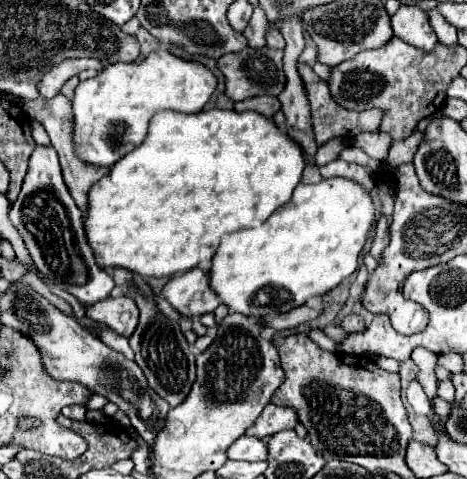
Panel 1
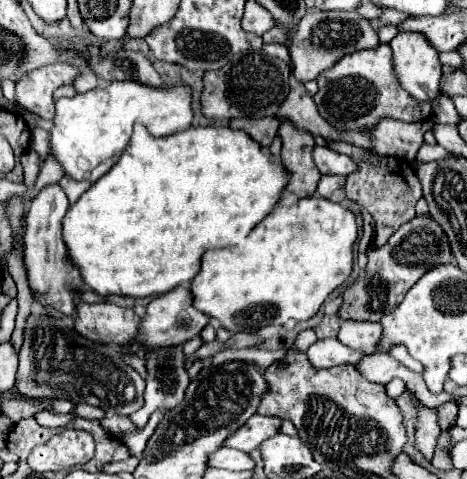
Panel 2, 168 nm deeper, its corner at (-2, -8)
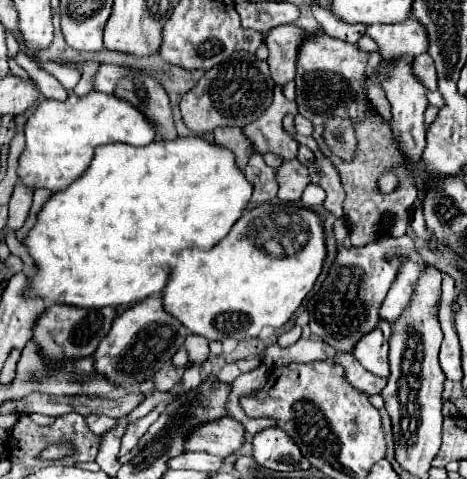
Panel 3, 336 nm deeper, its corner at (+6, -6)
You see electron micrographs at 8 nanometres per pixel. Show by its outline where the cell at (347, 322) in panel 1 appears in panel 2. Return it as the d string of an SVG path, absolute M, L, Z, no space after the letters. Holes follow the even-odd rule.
M346 320L340 326L338 332L338 340L354 350L364 350L364 352L372 352L374 346L380 340L380 324L374 322L354 322L354 320Z

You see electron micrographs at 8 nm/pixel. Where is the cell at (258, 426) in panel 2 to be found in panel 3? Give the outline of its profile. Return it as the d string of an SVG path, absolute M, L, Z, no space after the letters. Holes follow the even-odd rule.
M218 418L216 422L206 422L204 426L196 426L192 434L188 434L188 442L184 442L184 452L208 452L214 456L228 456L236 452L244 444L244 428L234 418Z

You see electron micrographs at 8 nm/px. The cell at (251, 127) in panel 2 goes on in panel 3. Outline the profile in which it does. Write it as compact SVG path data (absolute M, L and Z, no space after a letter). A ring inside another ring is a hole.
M216 128L214 130L214 142L218 146L224 146L224 148L228 148L228 150L234 152L236 166L240 170L244 170L246 162L254 154L252 142L248 142L248 138L242 134L240 128Z

